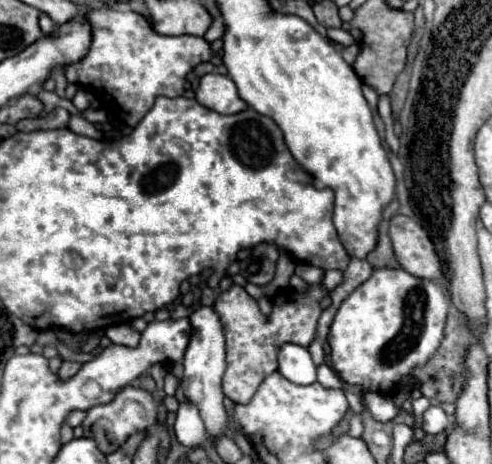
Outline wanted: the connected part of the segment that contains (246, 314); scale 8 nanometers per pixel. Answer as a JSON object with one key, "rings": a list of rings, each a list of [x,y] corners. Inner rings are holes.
{"rings":[[[233,284],[227,292],[221,292],[215,300],[215,312],[221,318],[225,340],[227,340],[227,370],[223,376],[223,392],[227,398],[231,398],[235,404],[247,404],[259,384],[277,370],[277,354],[279,348],[287,342],[299,344],[307,348],[317,330],[317,320],[321,316],[321,298],[327,294],[323,284],[309,286],[307,294],[297,294],[291,300],[277,298],[273,302],[273,312],[269,318],[265,318],[257,306],[257,300],[253,300],[245,288]]]}

